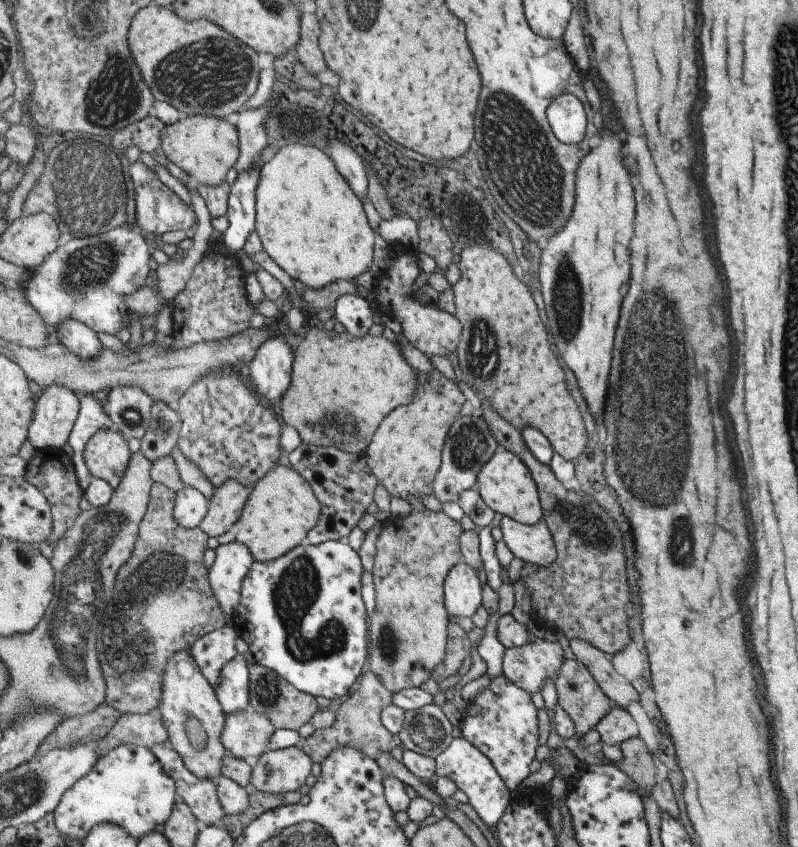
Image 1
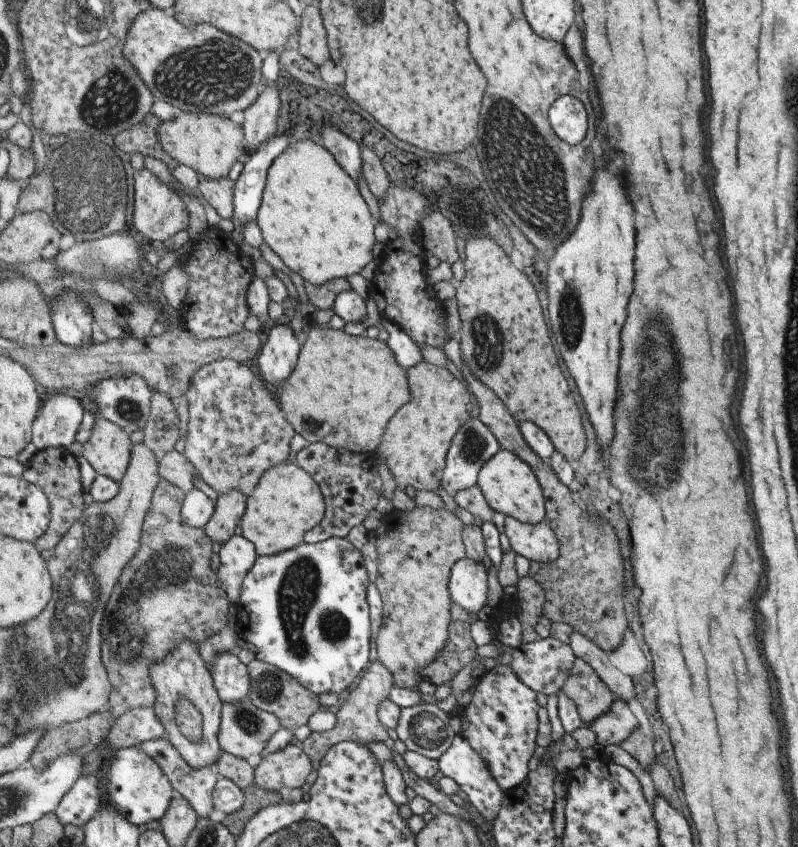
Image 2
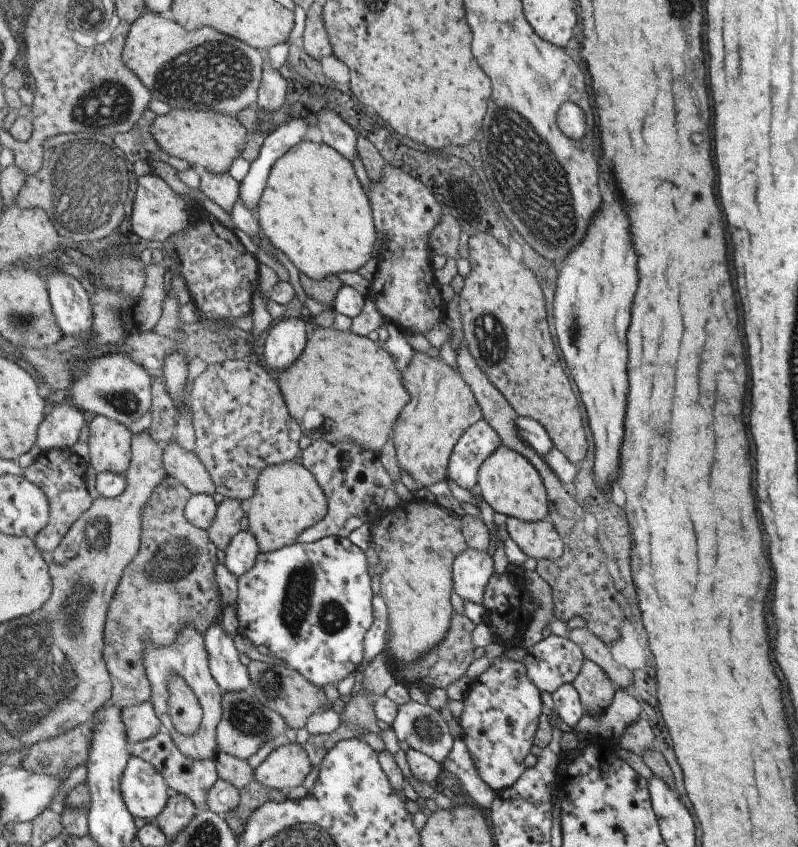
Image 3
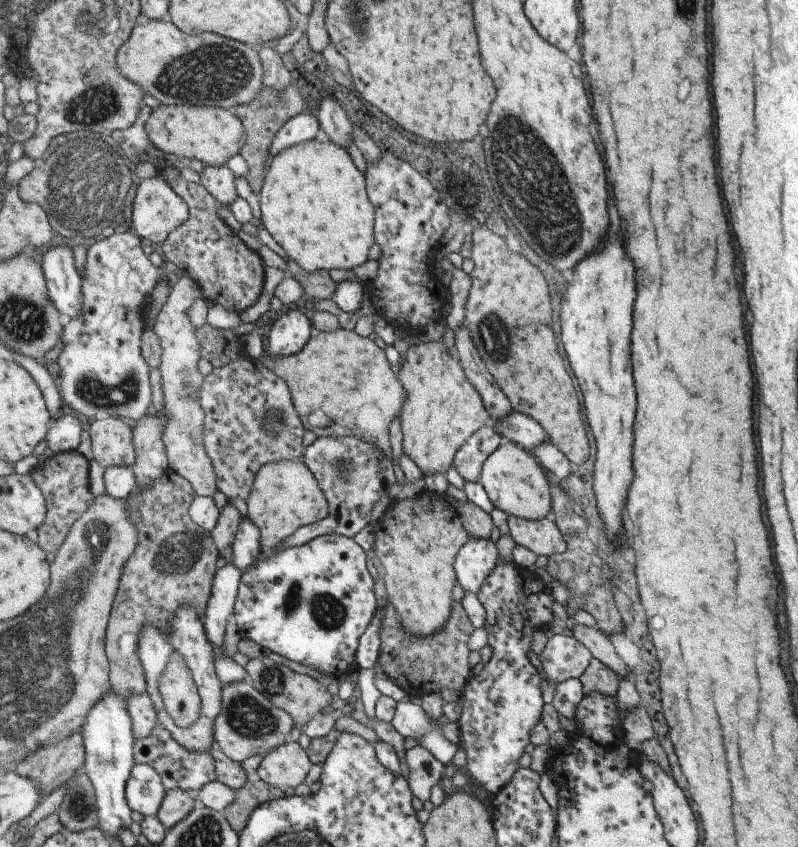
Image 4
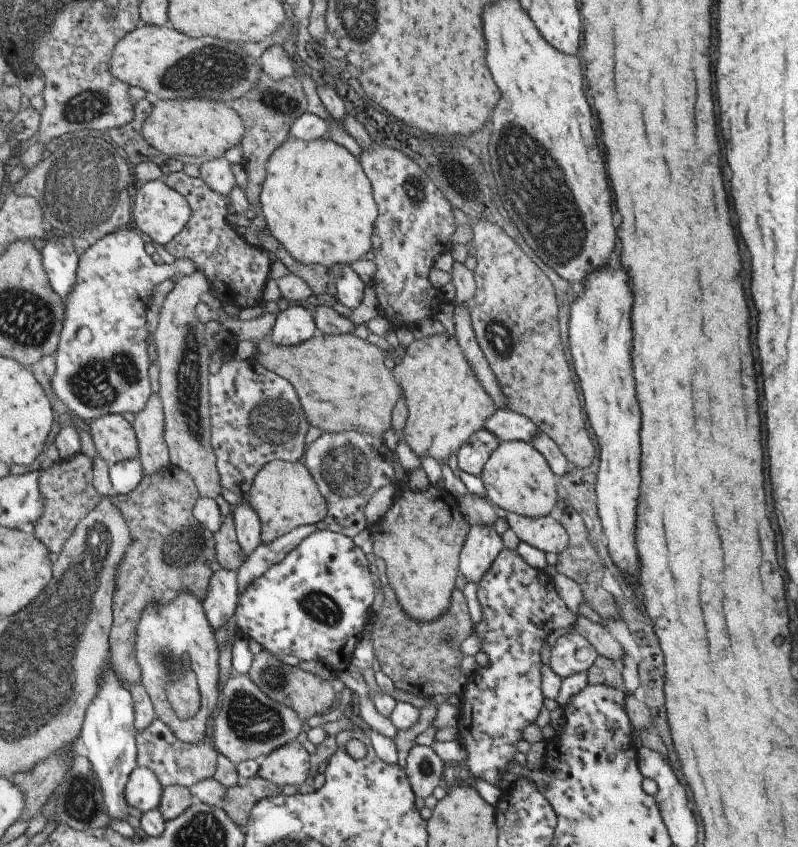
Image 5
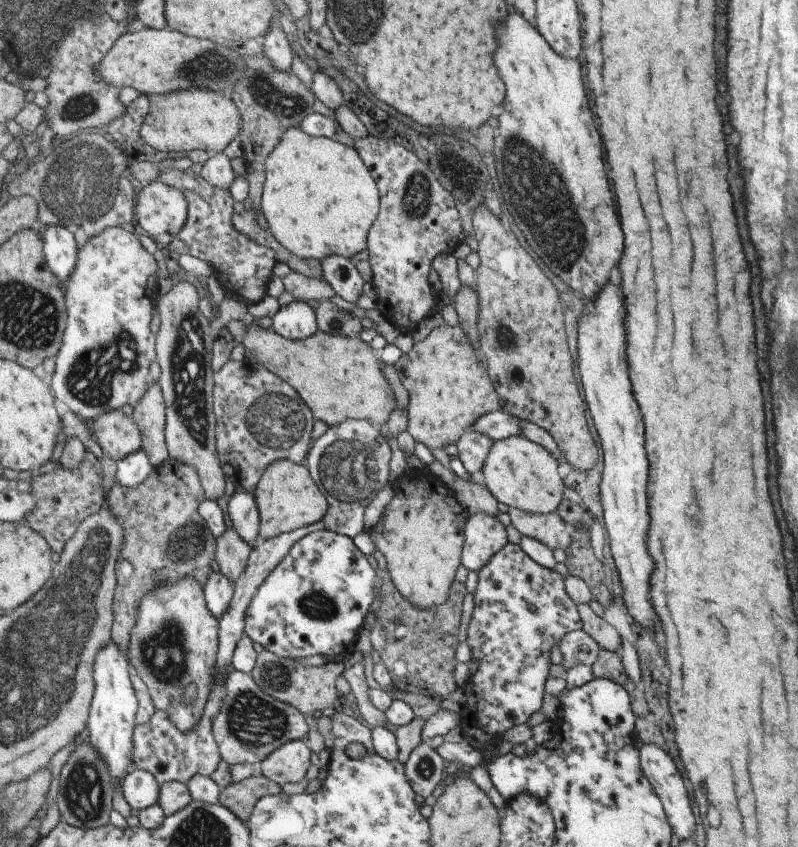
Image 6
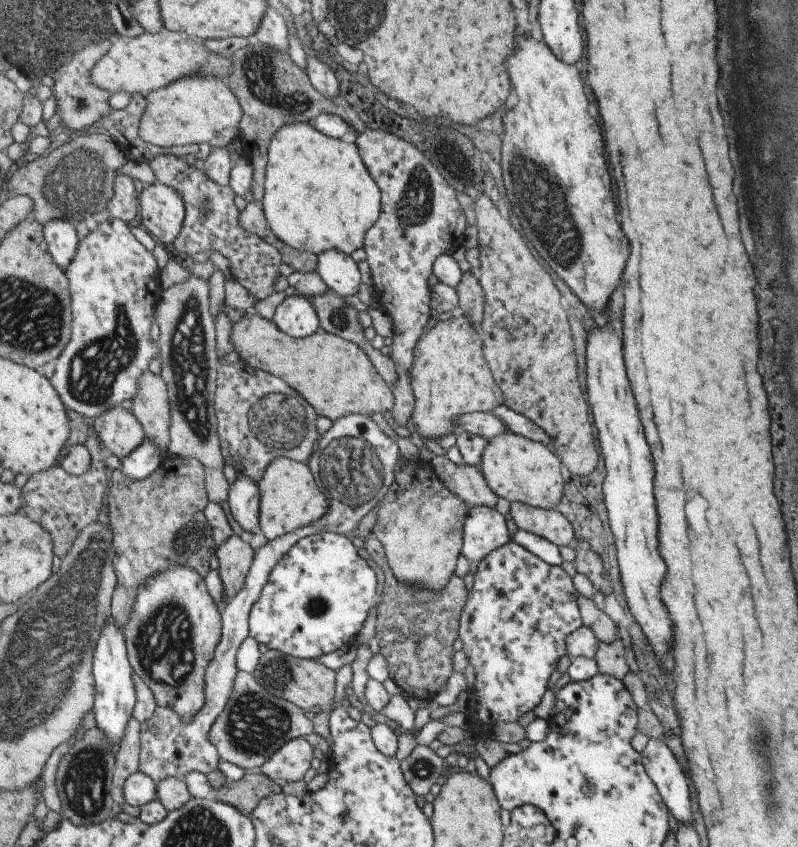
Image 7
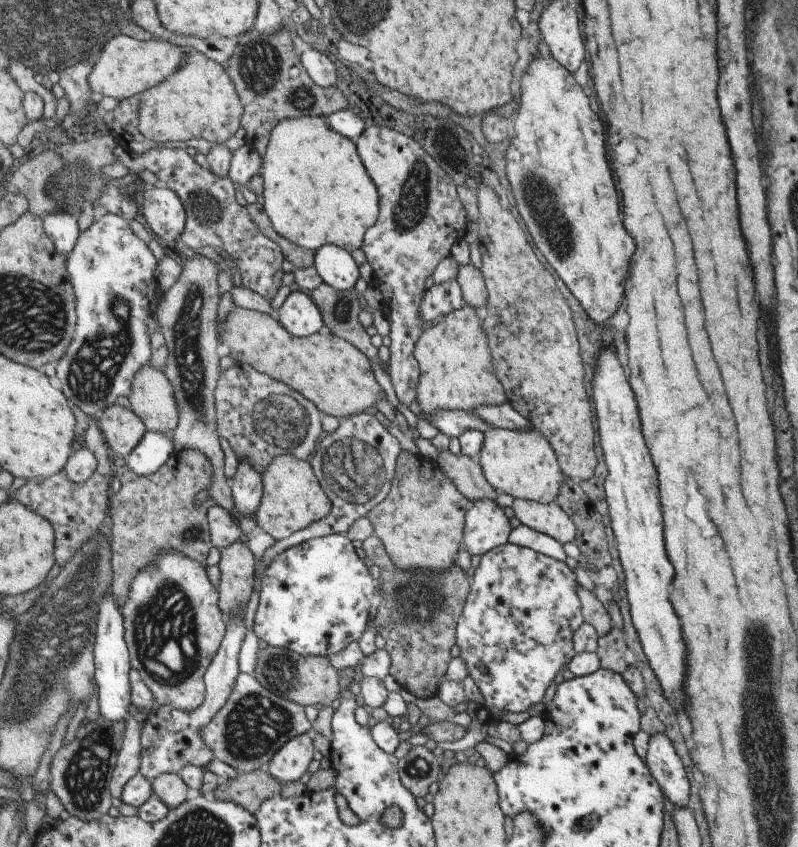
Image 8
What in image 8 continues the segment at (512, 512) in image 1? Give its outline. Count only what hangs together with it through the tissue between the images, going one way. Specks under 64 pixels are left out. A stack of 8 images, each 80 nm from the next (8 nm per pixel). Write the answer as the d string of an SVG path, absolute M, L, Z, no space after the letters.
M491 427L484 432L484 445L480 452L480 463L486 479L499 491L513 498L540 503L557 500L562 490L565 474L550 440L535 428L504 429Z

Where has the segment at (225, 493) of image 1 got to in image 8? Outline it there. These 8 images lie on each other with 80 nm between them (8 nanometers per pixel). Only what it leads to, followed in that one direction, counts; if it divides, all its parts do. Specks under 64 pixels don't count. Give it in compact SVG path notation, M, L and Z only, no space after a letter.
M240 540L220 552L222 583L218 588L219 606L227 620L227 617L245 614L245 608L255 592L253 576L257 560L253 552Z

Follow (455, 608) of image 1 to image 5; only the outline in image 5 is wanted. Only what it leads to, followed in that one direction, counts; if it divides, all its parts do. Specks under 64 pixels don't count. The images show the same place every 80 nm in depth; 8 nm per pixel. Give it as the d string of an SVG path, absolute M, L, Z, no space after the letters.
M495 524L471 526L460 555L460 572L465 580L479 584L504 548Z

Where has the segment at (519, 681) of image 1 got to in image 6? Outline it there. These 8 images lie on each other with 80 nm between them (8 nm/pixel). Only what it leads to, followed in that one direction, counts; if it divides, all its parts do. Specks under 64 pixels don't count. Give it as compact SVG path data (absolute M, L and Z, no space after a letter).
M581 628L570 632L560 644L563 656L563 668L571 668L578 664L591 666L598 657L598 644Z

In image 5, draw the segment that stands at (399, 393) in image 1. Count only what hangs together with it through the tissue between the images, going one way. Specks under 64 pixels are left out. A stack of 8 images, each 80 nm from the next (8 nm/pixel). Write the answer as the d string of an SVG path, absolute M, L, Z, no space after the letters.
M355 334L313 336L298 345L278 345L267 339L256 342L257 352L255 359L266 369L276 372L294 384L300 401L305 406L305 412L313 426L325 433L339 433L340 431L363 431L378 436L385 436L392 427L394 408L405 395L404 389L395 378L394 372L385 366L385 352Z

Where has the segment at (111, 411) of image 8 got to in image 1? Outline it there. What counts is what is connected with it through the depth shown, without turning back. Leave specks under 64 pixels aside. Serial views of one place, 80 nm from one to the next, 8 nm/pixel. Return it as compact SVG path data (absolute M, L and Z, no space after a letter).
M105 427L87 444L84 457L94 478L102 478L116 489L125 478L132 453L121 431Z

